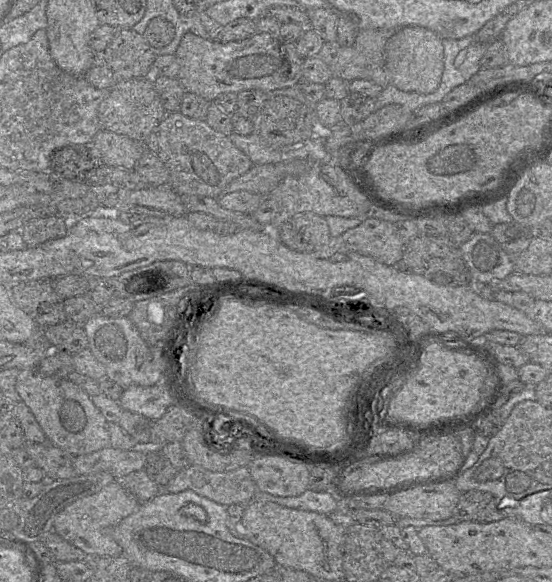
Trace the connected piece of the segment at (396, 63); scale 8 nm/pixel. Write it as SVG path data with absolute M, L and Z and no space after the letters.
M401 28L388 40L384 60L389 84L404 92L433 93L438 89L444 71L442 39L427 28Z

